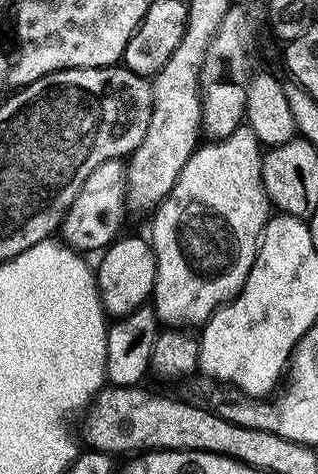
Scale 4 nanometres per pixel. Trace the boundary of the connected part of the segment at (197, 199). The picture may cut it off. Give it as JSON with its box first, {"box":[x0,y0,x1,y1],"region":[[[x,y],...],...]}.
{"box":[148,124,272,328],"region":[[[243,124],[236,132],[232,132],[227,138],[207,141],[199,145],[194,155],[184,164],[176,184],[168,192],[168,196],[153,211],[154,223],[150,226],[148,241],[154,248],[154,259],[156,260],[156,280],[154,281],[154,293],[152,295],[152,307],[157,315],[157,321],[167,327],[174,328],[181,324],[186,328],[201,328],[211,318],[220,306],[226,305],[242,290],[244,280],[254,263],[254,257],[258,251],[258,242],[262,239],[262,228],[266,221],[272,216],[272,207],[269,198],[266,196],[266,189],[262,186],[262,155],[263,147],[260,145],[256,135],[250,128]]]}

